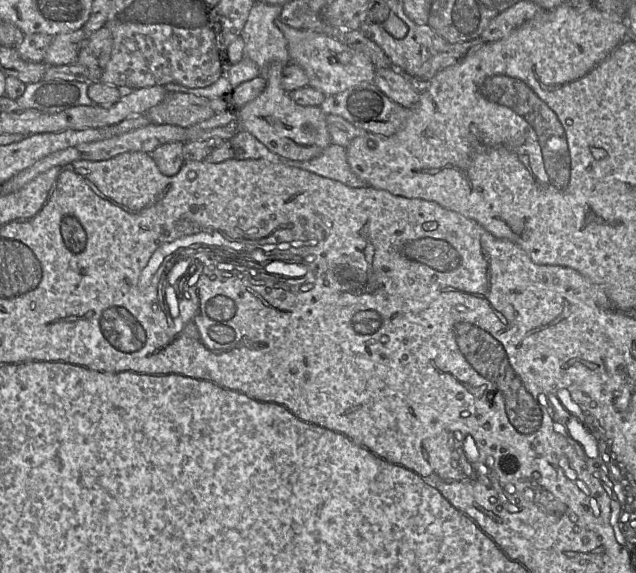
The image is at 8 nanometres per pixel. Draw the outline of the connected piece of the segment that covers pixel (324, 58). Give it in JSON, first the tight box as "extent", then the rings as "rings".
{"extent":[274,17,376,96],"rings":[[[279,17],[274,23],[287,40],[289,62],[300,66],[305,71],[309,79],[308,86],[330,96],[360,84],[373,82],[376,67],[364,53],[350,48],[329,34],[291,28],[281,23]]]}

